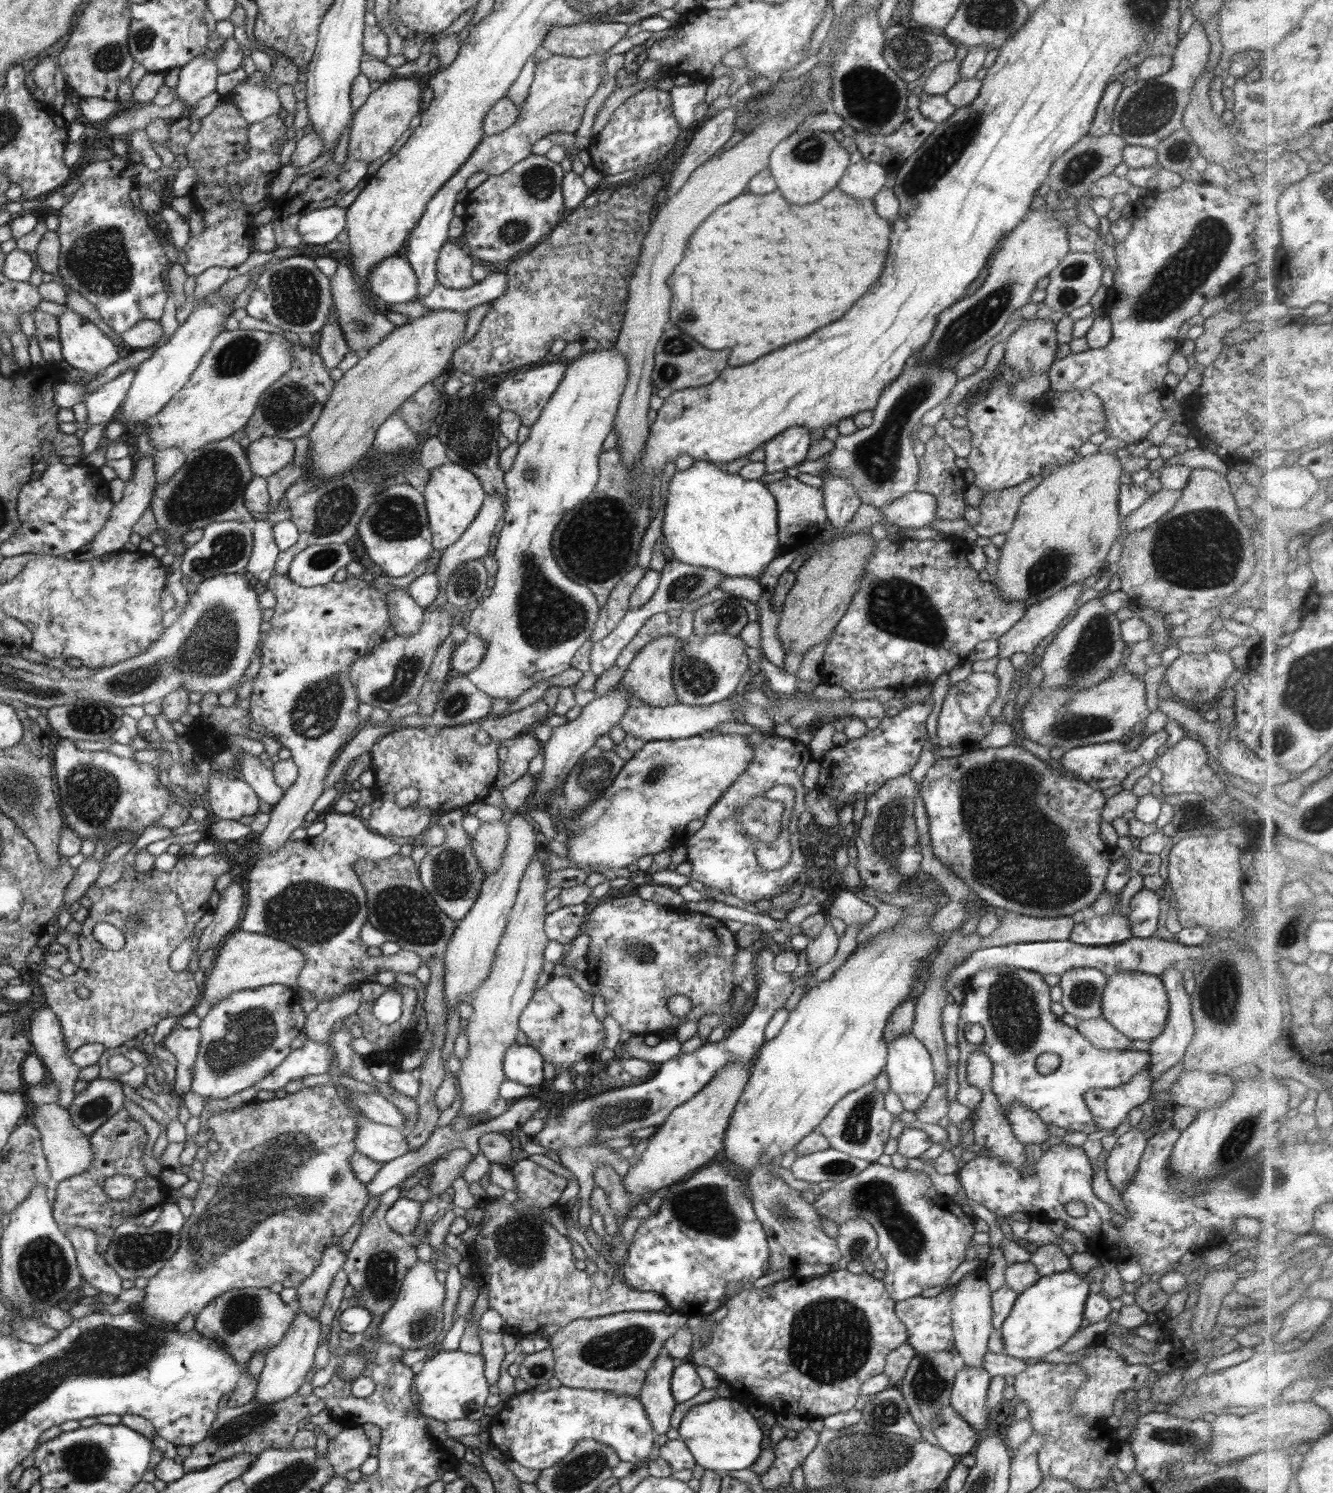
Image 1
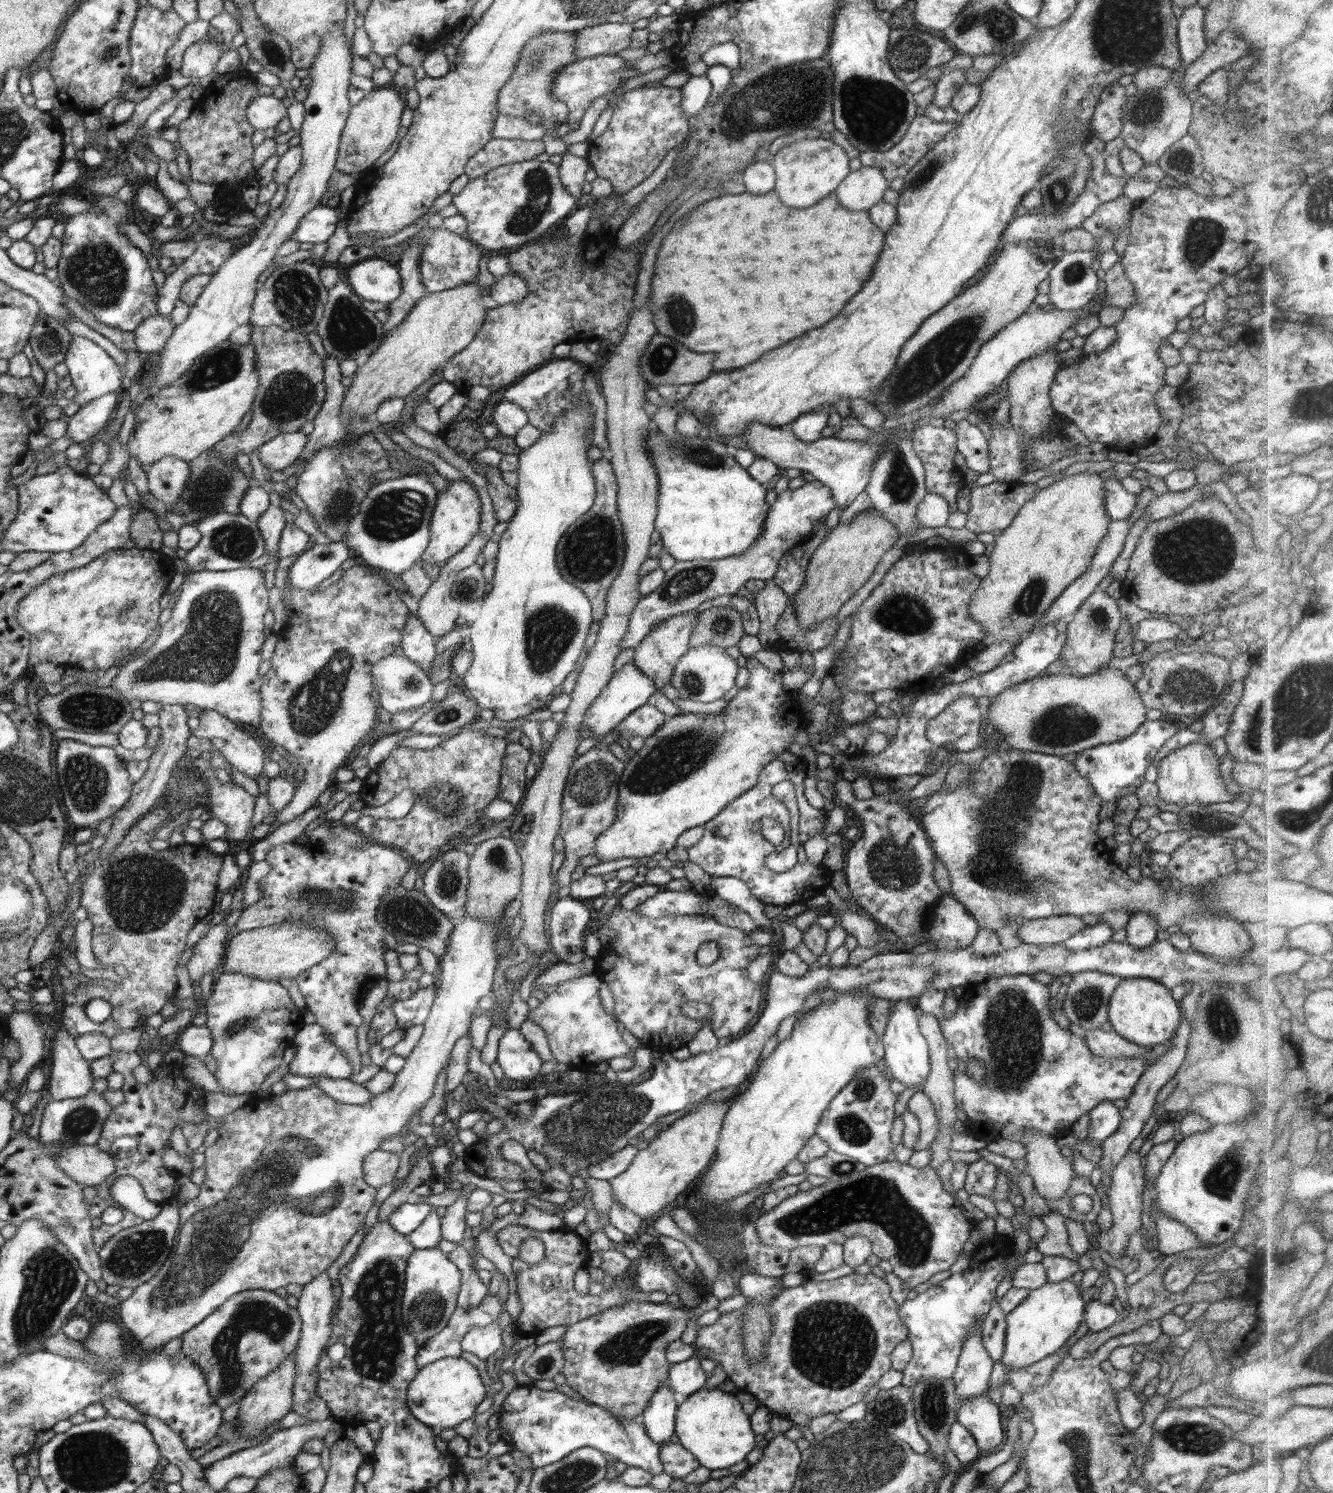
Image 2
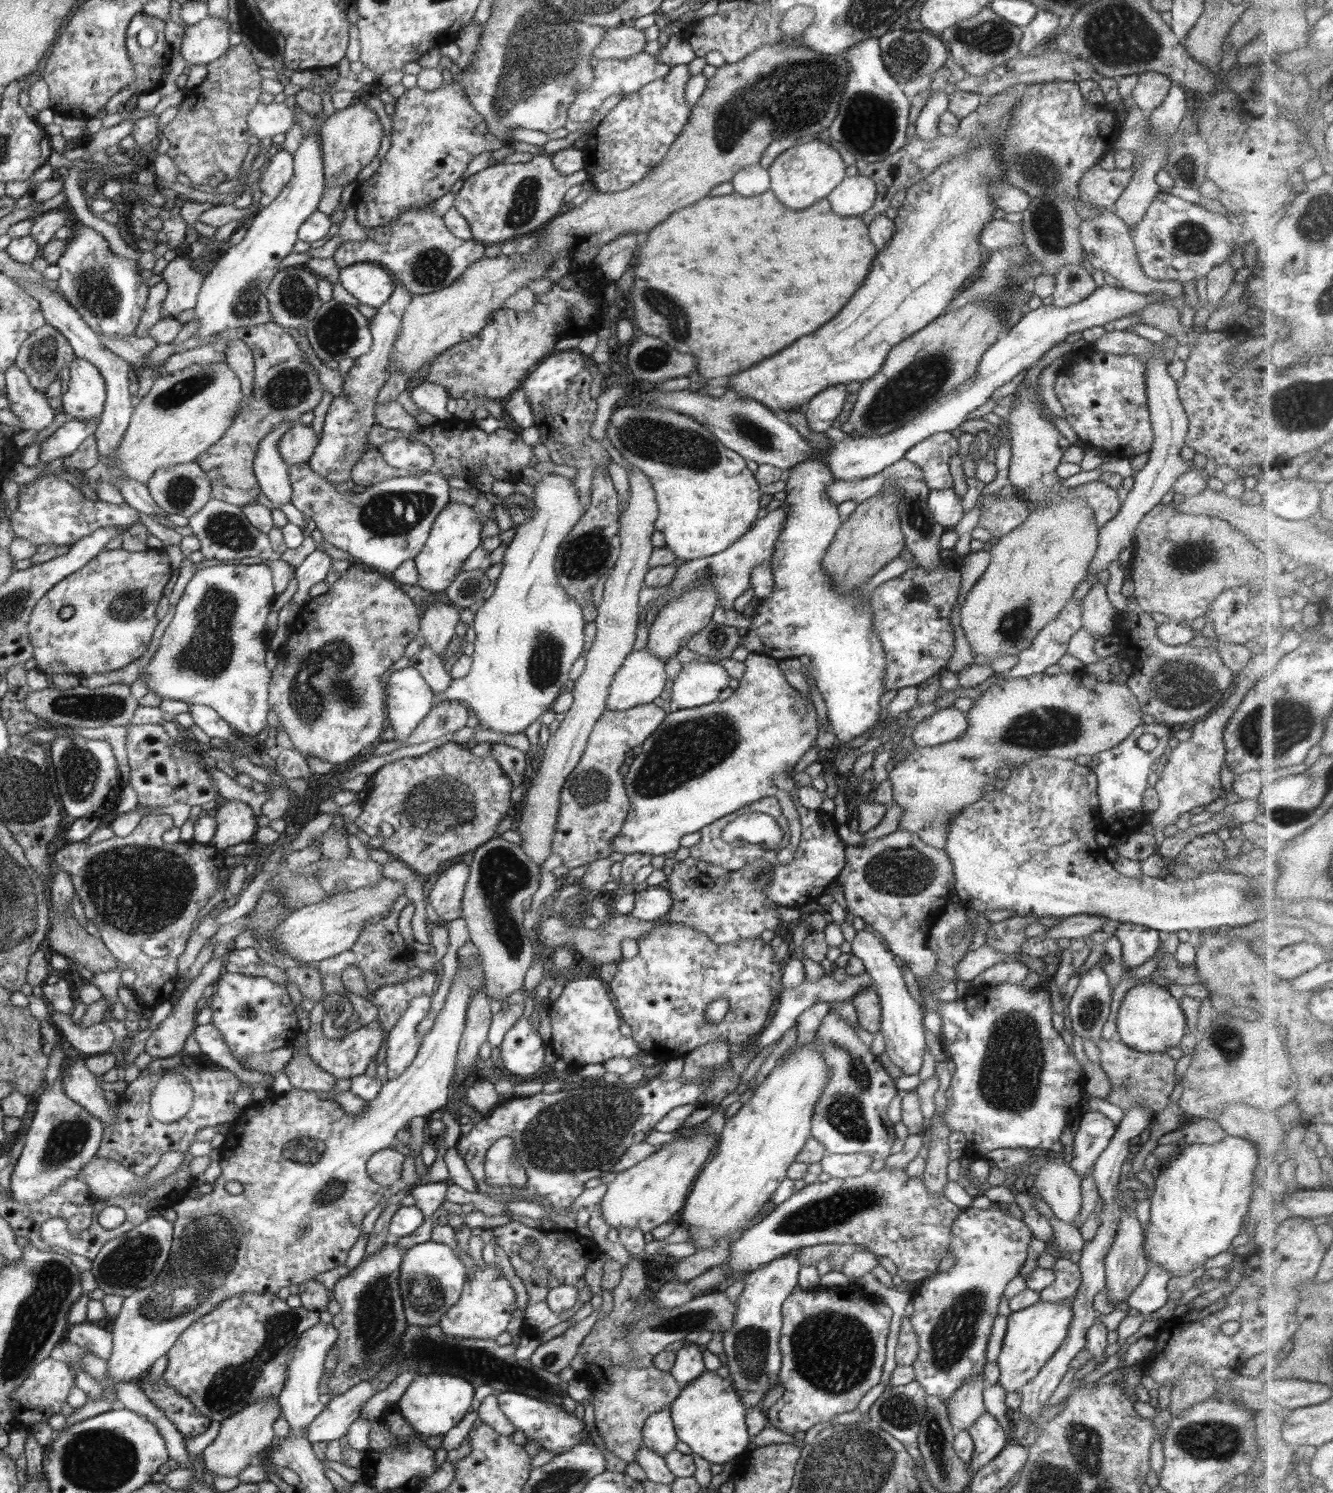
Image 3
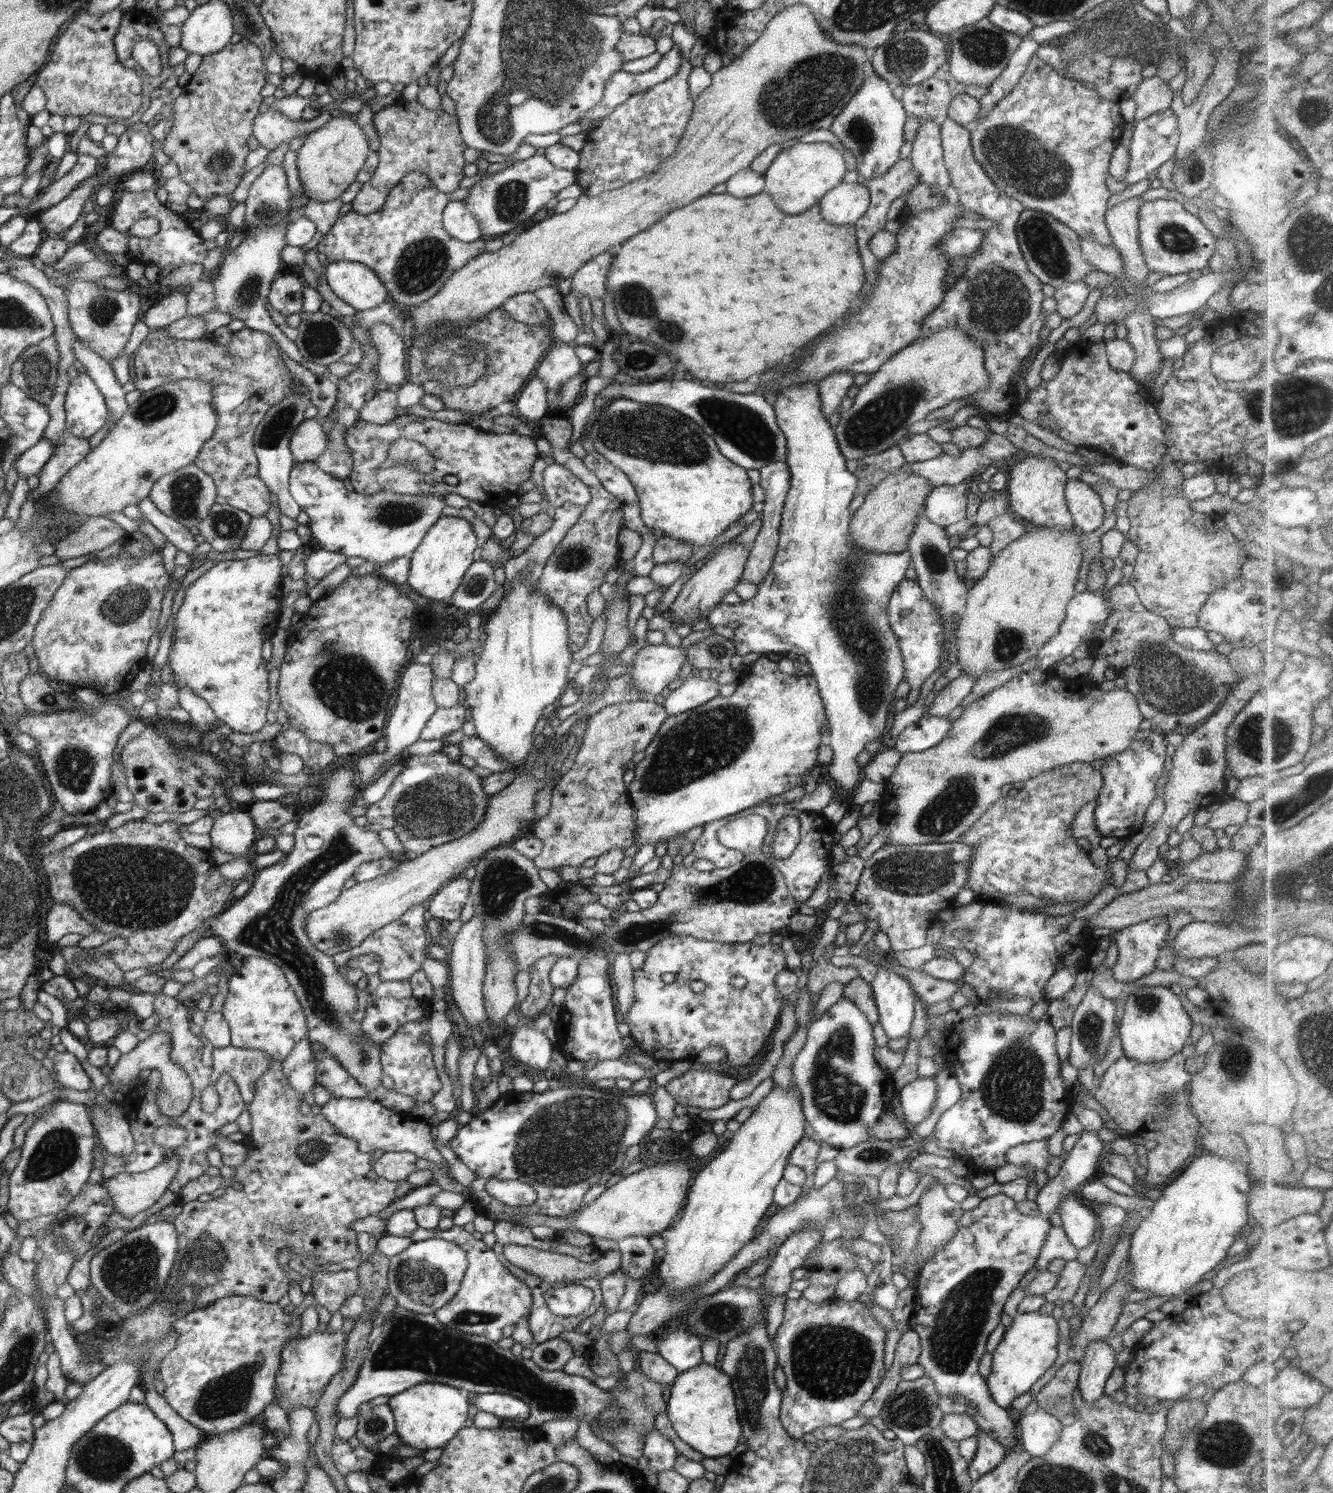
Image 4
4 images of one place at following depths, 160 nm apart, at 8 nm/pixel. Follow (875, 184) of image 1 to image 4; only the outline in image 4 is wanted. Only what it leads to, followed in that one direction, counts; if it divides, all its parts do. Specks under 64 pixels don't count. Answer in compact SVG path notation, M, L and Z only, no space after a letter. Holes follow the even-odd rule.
M860 182L842 183L820 200L821 215L828 224L855 225L868 210L870 191Z

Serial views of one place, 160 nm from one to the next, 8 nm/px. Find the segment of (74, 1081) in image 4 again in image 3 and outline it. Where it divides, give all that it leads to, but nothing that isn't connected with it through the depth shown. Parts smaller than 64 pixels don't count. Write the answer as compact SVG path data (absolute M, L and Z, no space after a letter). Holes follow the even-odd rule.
M64 1069L61 1071L61 1077L37 1099L36 1111L24 1136L24 1148L10 1179L9 1190L18 1204L31 1204L35 1200L41 1200L65 1180L77 1178L103 1142L105 1123L65 1094L63 1078Z

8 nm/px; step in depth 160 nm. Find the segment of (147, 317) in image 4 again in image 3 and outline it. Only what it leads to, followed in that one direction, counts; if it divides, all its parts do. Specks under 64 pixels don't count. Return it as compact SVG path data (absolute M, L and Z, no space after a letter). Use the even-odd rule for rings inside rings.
M177 256L162 270L170 291L162 302L162 319L178 319L181 312L196 307L204 276L191 264L190 258Z

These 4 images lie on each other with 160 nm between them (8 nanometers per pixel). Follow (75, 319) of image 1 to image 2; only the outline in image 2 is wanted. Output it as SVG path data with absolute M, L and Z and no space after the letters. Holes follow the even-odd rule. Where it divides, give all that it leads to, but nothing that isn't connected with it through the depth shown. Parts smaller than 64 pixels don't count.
M73 336L64 364L68 367L72 384L77 390L76 395L73 397L74 403L79 404L80 407L88 405L95 398L124 389L120 382L120 367L92 340L87 340L82 336Z

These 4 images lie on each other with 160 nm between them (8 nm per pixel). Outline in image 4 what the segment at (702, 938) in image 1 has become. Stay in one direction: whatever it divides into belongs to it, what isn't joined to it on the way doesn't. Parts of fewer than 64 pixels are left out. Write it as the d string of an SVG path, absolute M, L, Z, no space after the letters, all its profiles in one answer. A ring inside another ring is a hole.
M672 934L663 938L658 944L649 948L646 952L645 965L636 968L633 972L633 993L635 1001L624 1015L625 1021L630 1026L630 1037L636 1043L636 1049L647 1053L656 1061L694 1061L699 1052L706 1050L708 1046L718 1045L724 1048L726 1056L725 1064L732 1068L746 1067L754 1060L754 1056L764 1048L770 1039L770 1033L774 1030L778 1016L787 1005L788 1000L782 997L776 988L776 975L787 968L784 951L781 945L771 942L762 946L745 943L723 943L686 936L684 934ZM673 972L677 979L671 984L662 981L662 974ZM734 976L746 978L746 985L737 988L732 984ZM694 980L702 980L706 984L704 991L694 993L690 984Z

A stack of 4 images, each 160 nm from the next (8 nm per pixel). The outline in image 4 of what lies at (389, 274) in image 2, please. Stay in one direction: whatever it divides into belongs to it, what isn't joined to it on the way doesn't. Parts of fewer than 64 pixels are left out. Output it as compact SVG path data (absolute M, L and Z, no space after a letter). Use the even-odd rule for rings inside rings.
M329 262L325 271L330 290L356 311L376 309L390 300L388 288L364 263Z

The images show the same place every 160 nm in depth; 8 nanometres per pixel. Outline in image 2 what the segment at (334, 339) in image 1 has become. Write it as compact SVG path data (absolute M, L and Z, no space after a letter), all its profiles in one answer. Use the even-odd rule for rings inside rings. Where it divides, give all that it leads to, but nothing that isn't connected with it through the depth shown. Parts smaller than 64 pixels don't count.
M328 355L325 361L326 376L326 397L324 397L323 409L319 415L312 420L314 430L309 435L309 441L305 446L304 453L296 464L303 462L304 458L310 460L316 451L321 448L340 443L346 440L347 432L344 424L340 420L340 409L342 409L342 400L344 400L347 388L342 385L340 378L339 360L334 355Z

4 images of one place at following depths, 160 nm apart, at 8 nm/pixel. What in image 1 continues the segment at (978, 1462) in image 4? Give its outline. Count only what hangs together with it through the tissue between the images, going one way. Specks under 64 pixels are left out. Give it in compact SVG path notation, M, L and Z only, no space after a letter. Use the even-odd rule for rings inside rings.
M962 1368L951 1390L951 1407L979 1434L988 1430L987 1392L990 1374L983 1369Z

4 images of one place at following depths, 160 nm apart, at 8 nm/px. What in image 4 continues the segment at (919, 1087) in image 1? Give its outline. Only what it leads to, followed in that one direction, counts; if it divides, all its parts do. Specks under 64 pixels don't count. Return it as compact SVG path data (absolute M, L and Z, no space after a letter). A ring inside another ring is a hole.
M879 966L871 989L879 1012L880 1026L889 1039L910 1039L914 1000L912 985L890 967Z

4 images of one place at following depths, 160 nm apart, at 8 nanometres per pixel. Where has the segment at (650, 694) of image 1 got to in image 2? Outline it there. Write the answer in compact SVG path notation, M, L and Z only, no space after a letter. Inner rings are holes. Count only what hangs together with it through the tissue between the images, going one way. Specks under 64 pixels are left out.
M694 610L664 619L635 646L635 655L632 661L642 672L654 679L657 691L661 691L664 685L671 682L674 667L680 658L691 649L689 640L695 629L699 613Z

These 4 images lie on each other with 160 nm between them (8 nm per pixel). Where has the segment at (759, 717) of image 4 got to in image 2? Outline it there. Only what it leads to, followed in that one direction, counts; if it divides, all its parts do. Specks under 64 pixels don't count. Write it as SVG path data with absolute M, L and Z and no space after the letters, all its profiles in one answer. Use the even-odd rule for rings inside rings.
M747 657L745 667L749 670L748 683L740 689L734 698L727 702L726 709L722 710L720 714L709 713L707 715L701 715L696 713L681 713L671 718L668 717L668 720L656 730L655 734L652 734L649 739L646 739L645 746L637 752L637 755L630 758L620 778L620 785L618 786L618 815L616 815L614 823L612 823L612 826L610 826L608 830L604 830L596 836L595 852L593 852L592 855L596 855L598 858L601 858L603 862L606 862L619 858L639 859L644 856L650 857L656 854L656 852L668 853L677 846L676 841L683 832L708 823L708 821L722 813L722 810L726 809L726 807L730 805L730 802L736 801L736 799L744 795L746 791L754 788L756 783L758 783L758 775L760 775L760 771L764 769L764 766L767 766L770 761L780 757L782 752L786 752L788 744L795 742L794 737L796 734L806 727L806 722L803 717L804 710L795 697L795 693L787 691L784 688L781 673L768 670L768 667L764 666L756 657Z

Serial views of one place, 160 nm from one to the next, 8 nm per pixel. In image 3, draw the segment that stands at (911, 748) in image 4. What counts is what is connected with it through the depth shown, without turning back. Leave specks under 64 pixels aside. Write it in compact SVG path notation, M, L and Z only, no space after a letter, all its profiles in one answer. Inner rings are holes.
M946 707L915 724L911 739L916 747L939 746L960 738L968 726L967 713Z

